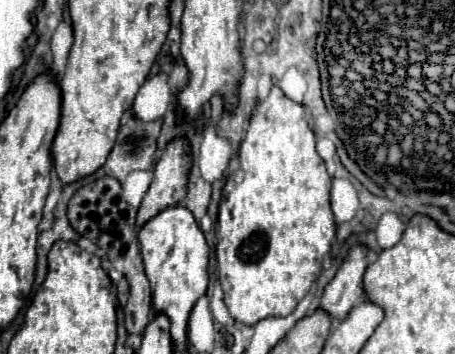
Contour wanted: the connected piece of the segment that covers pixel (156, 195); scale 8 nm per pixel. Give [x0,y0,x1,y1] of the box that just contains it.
[136,138,190,228]

